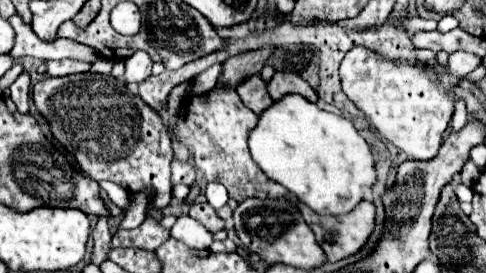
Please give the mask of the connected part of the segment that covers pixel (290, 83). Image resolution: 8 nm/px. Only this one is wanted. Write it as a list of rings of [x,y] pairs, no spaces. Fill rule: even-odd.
[[[276,71],[272,75],[272,79],[268,81],[268,91],[270,91],[274,101],[284,97],[286,93],[300,93],[300,95],[304,95],[310,101],[318,99],[316,91],[310,87],[310,83],[306,79],[302,79],[296,73],[288,73],[288,71]]]

